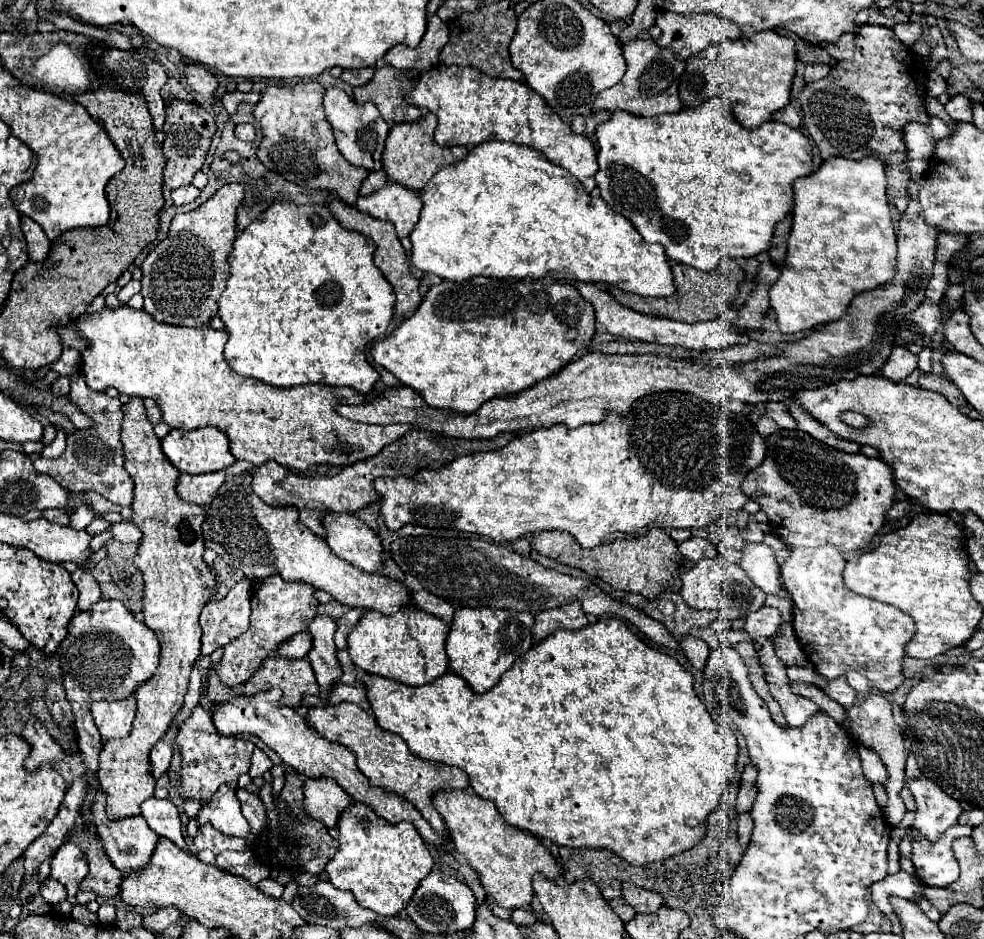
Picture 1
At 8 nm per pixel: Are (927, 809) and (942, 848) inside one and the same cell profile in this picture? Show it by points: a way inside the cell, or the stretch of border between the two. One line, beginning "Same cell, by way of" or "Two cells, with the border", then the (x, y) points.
Two cells, with the border (910, 857), (912, 838), (915, 836), (915, 833), (924, 835), (928, 840), (936, 841), (948, 828), (955, 826), (957, 823)

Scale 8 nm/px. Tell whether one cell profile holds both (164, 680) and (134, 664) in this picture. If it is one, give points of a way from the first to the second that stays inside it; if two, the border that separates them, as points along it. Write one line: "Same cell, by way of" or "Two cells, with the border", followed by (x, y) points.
Two cells, with the border (135, 695), (135, 691), (144, 682), (151, 680), (152, 676), (156, 675), (161, 650), (156, 634), (142, 620)

